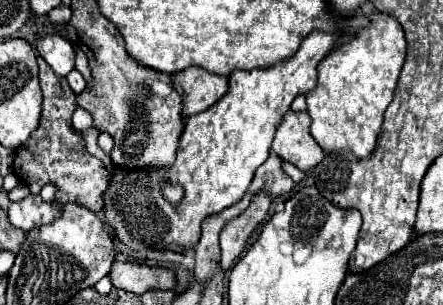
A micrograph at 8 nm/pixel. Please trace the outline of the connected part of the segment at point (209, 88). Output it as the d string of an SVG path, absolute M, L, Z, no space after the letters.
M190 67L172 75L174 89L182 95L184 111L188 115L196 115L218 103L228 93L228 79L216 73L210 73L200 67Z

